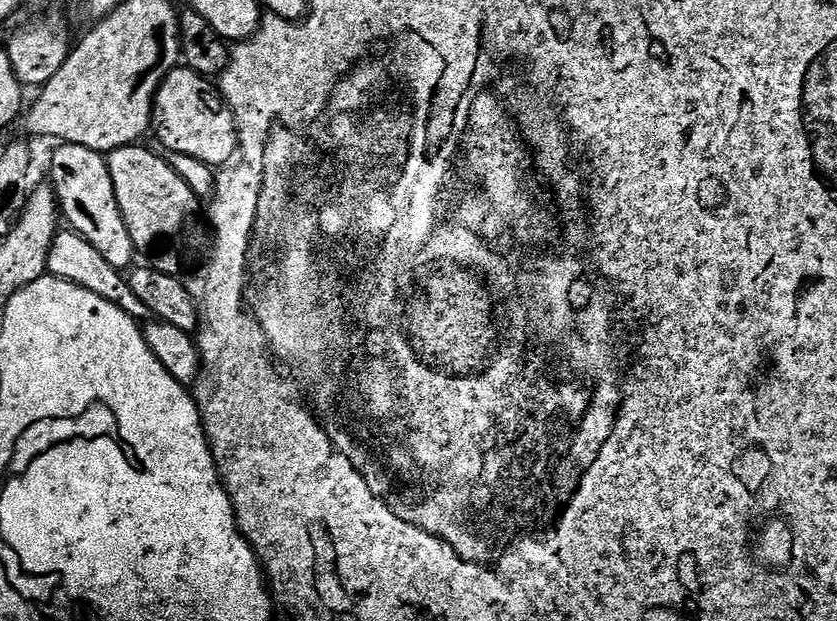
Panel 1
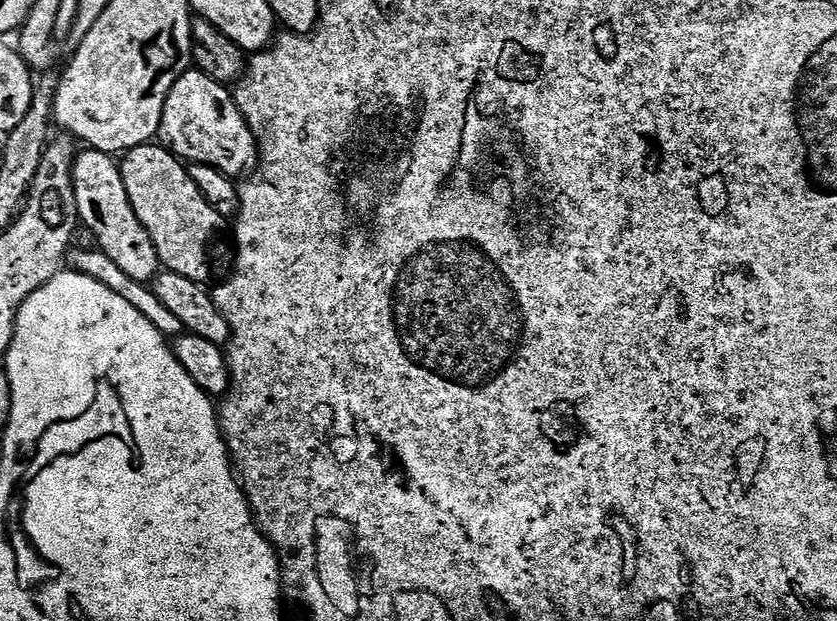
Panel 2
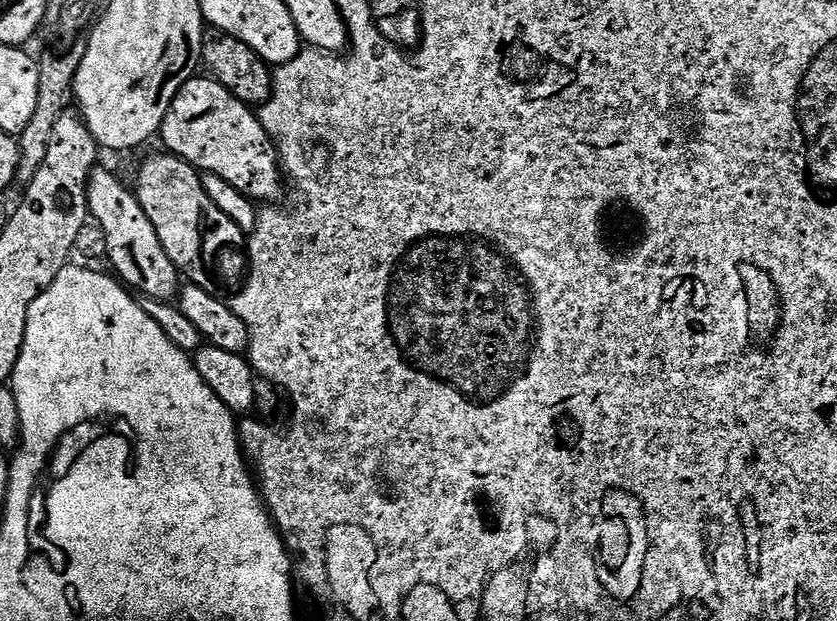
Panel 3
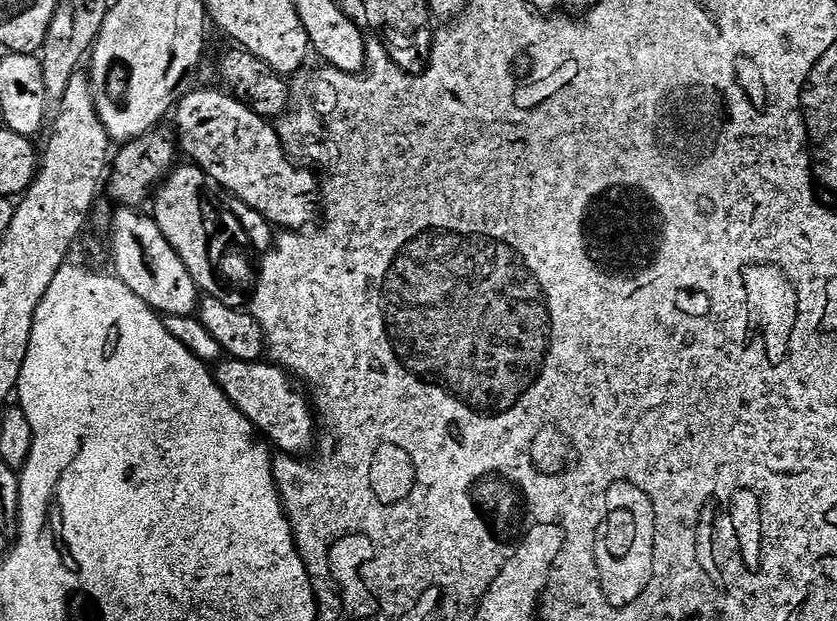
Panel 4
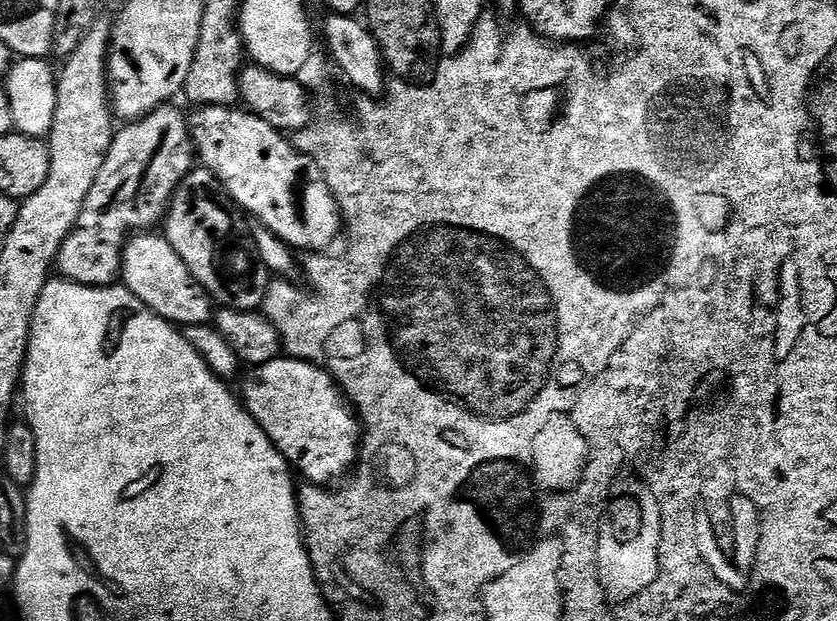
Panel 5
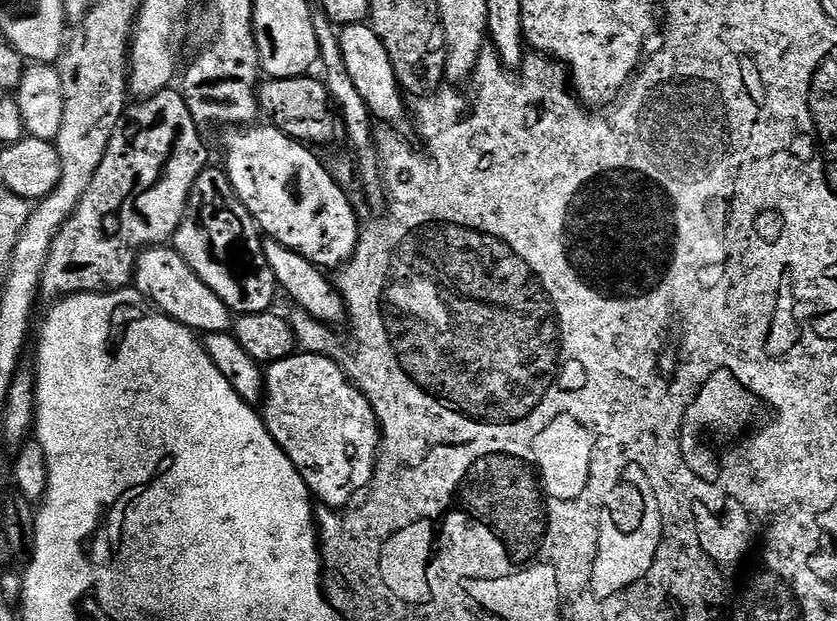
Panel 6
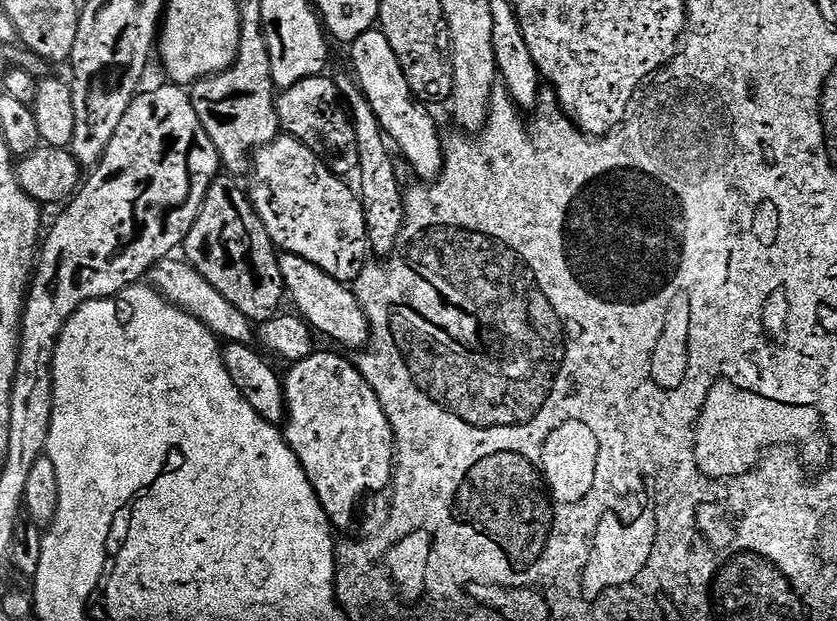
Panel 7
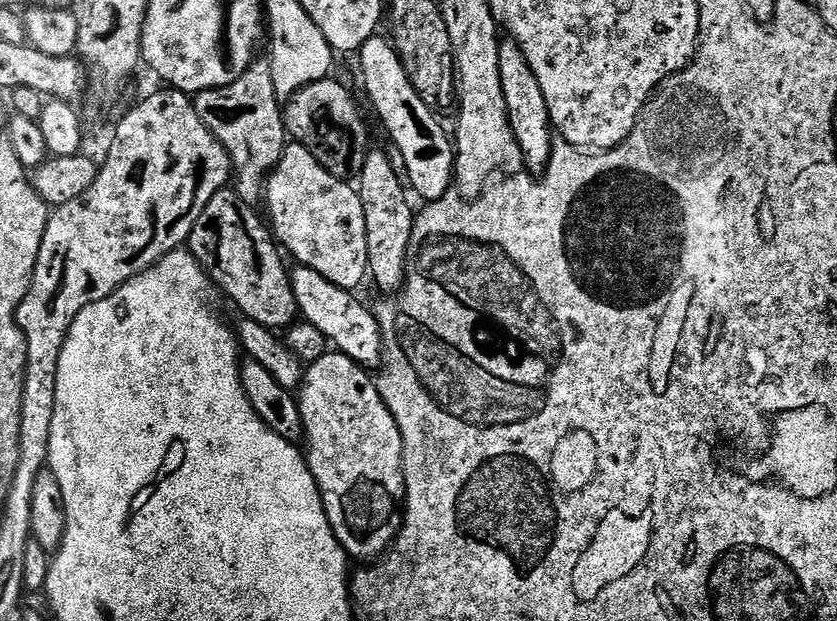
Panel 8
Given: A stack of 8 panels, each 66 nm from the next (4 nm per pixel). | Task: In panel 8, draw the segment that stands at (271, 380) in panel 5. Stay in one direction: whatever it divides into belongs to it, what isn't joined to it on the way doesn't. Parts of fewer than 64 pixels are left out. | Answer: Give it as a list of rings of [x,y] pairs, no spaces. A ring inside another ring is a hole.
[[[335,350],[325,351],[323,356],[319,356],[317,360],[311,361],[307,365],[306,371],[302,376],[302,383],[298,389],[298,403],[300,405],[300,417],[304,423],[303,439],[308,440],[308,448],[306,447],[306,459],[308,468],[314,474],[316,484],[320,488],[320,497],[324,503],[326,510],[326,518],[330,522],[330,526],[334,530],[334,534],[338,538],[338,542],[348,553],[353,561],[364,560],[360,562],[372,562],[377,558],[383,557],[388,549],[396,543],[396,537],[400,535],[400,530],[404,522],[404,443],[402,442],[402,434],[398,430],[398,422],[394,418],[394,414],[390,414],[390,410],[386,406],[386,402],[382,398],[377,381],[370,377],[369,369],[354,363],[344,353]]]

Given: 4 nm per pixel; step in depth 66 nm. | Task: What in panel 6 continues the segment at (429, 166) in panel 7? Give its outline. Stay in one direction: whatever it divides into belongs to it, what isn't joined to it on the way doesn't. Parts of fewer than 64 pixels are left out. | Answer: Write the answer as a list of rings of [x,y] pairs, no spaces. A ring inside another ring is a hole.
[[[368,22],[363,24],[346,24],[339,29],[342,57],[345,58],[346,69],[350,72],[355,89],[361,94],[373,117],[377,121],[385,120],[388,126],[400,124],[404,120],[404,100],[390,55],[378,35]]]

